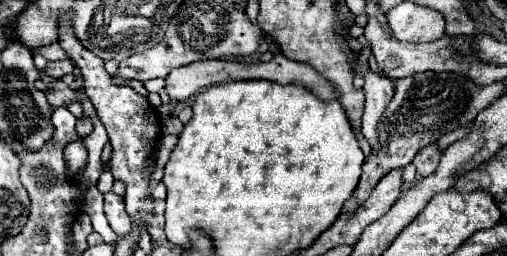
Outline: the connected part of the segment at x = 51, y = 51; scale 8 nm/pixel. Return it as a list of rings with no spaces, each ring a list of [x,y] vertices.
[[[52,43],[52,45],[46,45],[46,47],[36,47],[36,49],[32,49],[32,53],[42,55],[48,61],[58,61],[58,59],[66,57],[66,53],[60,49],[58,43]]]

